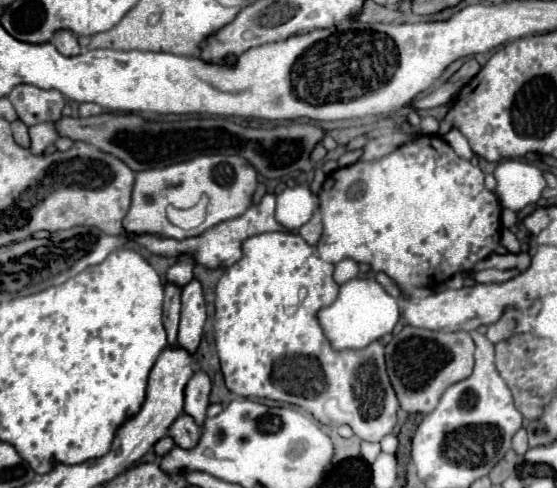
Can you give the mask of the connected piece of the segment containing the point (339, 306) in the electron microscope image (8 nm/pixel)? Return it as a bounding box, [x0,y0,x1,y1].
[318,277,398,349]

